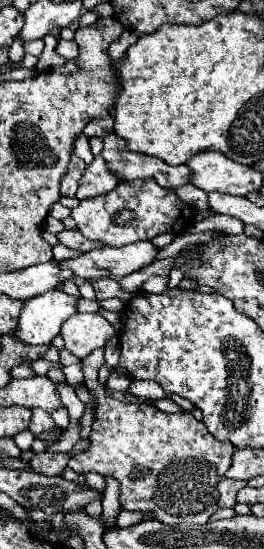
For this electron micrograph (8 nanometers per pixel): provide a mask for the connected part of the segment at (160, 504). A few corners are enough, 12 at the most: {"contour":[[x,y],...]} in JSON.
{"contour":[[105,396],[75,472],[121,482],[123,510],[207,524],[247,486],[233,444],[189,412]]}

